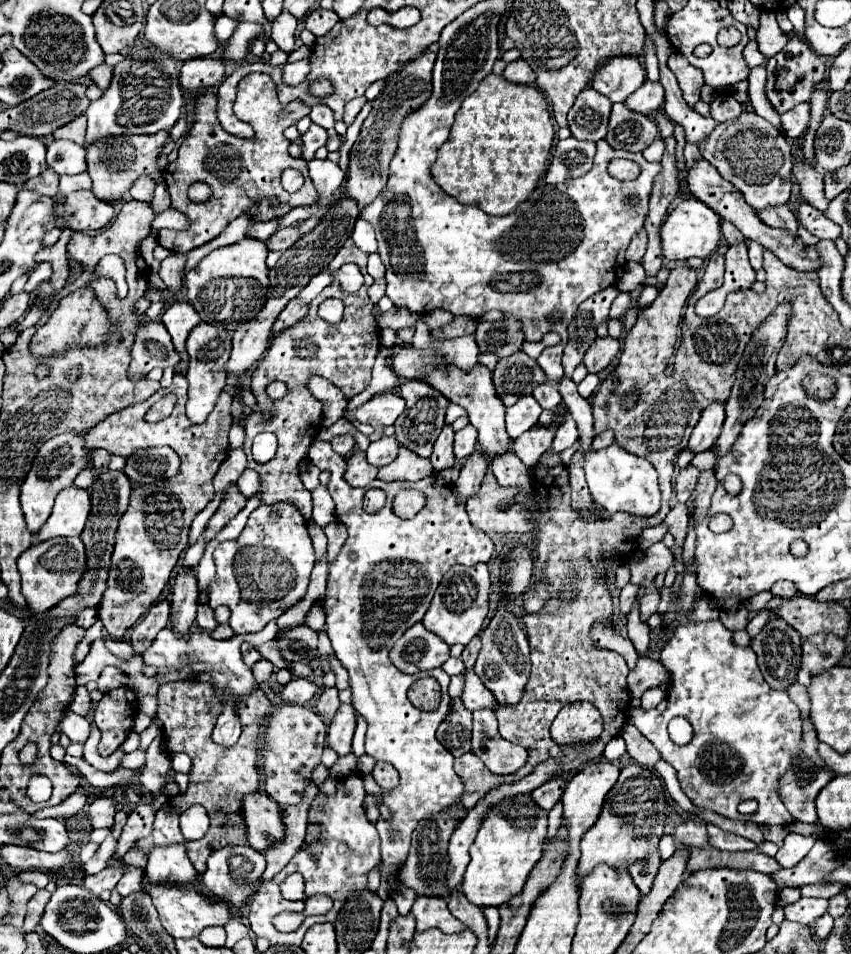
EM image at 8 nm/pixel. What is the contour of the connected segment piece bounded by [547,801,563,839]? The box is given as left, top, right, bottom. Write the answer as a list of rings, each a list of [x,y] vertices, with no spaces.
[[[561,801],[559,803],[555,803],[555,807],[549,811],[549,833],[547,833],[547,839],[551,837],[551,835],[555,835],[555,831],[557,831],[557,827],[563,823],[563,805],[561,805]]]

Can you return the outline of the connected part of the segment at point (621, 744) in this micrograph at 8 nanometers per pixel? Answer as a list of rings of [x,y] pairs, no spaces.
[[[617,735],[615,739],[611,739],[611,743],[607,743],[603,755],[613,761],[613,759],[619,759],[621,755],[625,755],[625,741],[621,739],[621,735]]]

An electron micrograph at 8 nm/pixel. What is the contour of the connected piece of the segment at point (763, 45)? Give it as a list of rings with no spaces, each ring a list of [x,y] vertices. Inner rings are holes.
[[[763,11],[761,13],[761,27],[757,29],[757,45],[759,51],[765,57],[773,57],[781,51],[781,47],[789,41],[789,37],[779,29],[775,13],[773,11]]]

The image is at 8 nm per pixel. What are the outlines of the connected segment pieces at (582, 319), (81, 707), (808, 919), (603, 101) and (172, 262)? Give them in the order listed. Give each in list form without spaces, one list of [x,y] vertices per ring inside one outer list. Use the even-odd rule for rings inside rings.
[[[609,287],[579,305],[579,311],[569,323],[569,343],[563,351],[563,369],[567,377],[573,375],[575,367],[583,361],[587,349],[597,339],[597,327],[609,321],[609,309],[617,293],[619,291],[615,287]]]
[[[77,687],[75,695],[73,695],[73,701],[71,701],[71,711],[75,711],[77,715],[87,715],[89,711],[89,705],[91,705],[91,699],[89,699],[89,691],[85,687]]]
[[[801,897],[799,901],[785,905],[783,911],[785,911],[785,919],[813,927],[815,921],[821,915],[827,913],[825,907],[827,907],[825,899],[805,899],[805,897]]]
[[[593,87],[581,91],[569,109],[569,129],[575,139],[599,141],[607,135],[607,121],[611,113],[611,101],[597,93]]]
[[[171,253],[169,257],[165,257],[165,259],[161,261],[159,277],[165,281],[167,289],[171,289],[171,291],[179,291],[181,285],[183,285],[183,279],[181,279],[183,259],[185,259],[185,255],[175,255],[175,253]]]

